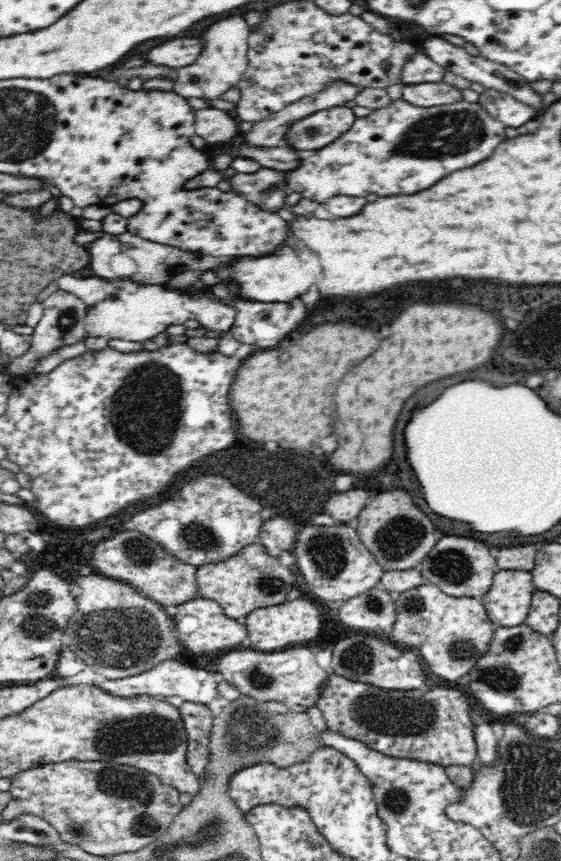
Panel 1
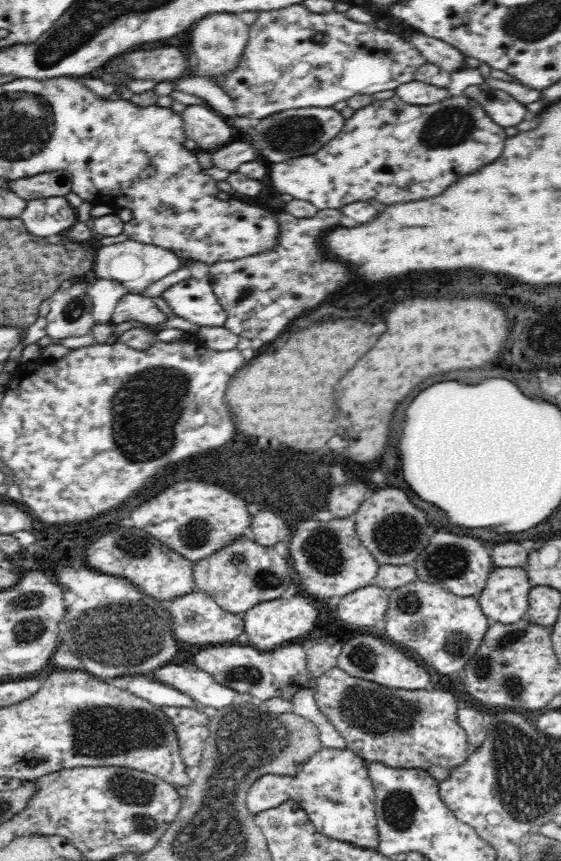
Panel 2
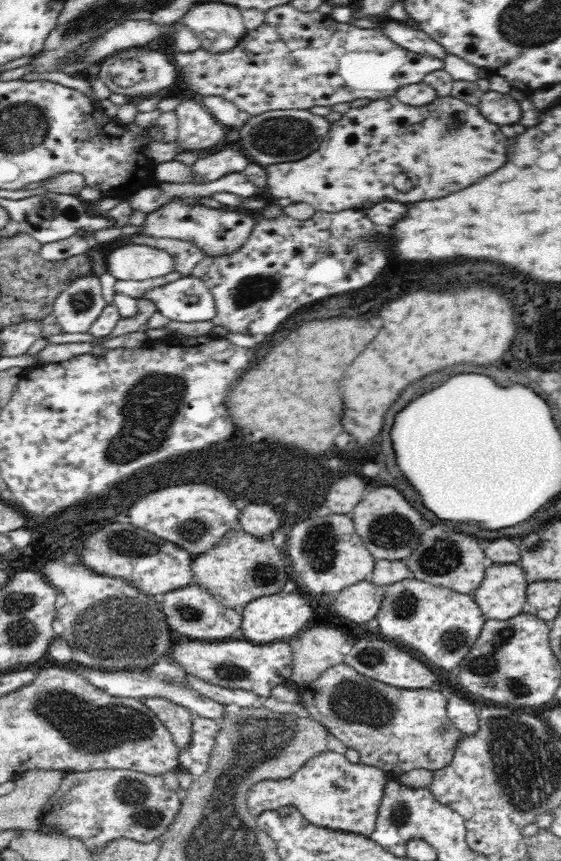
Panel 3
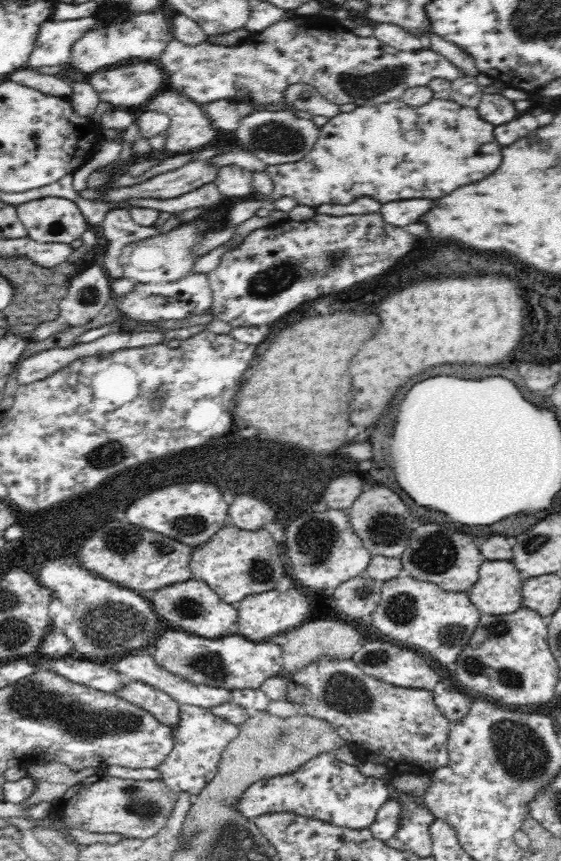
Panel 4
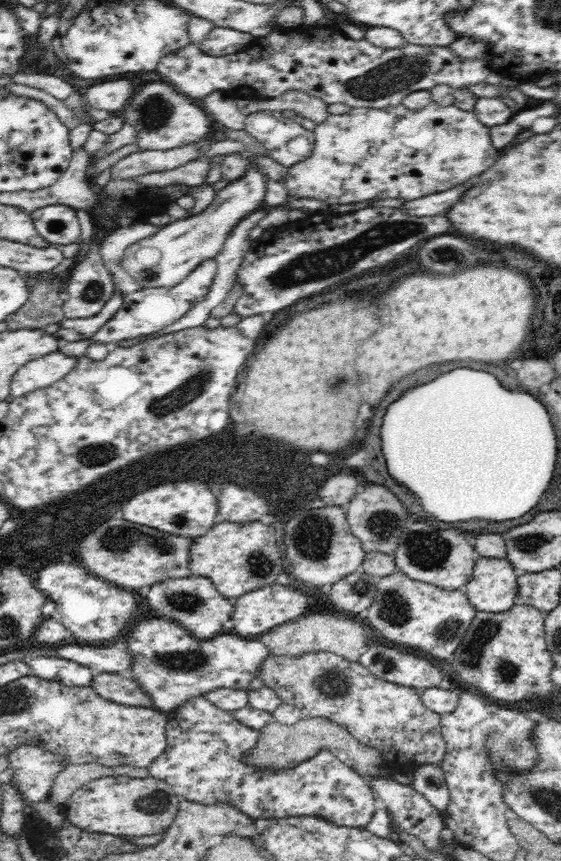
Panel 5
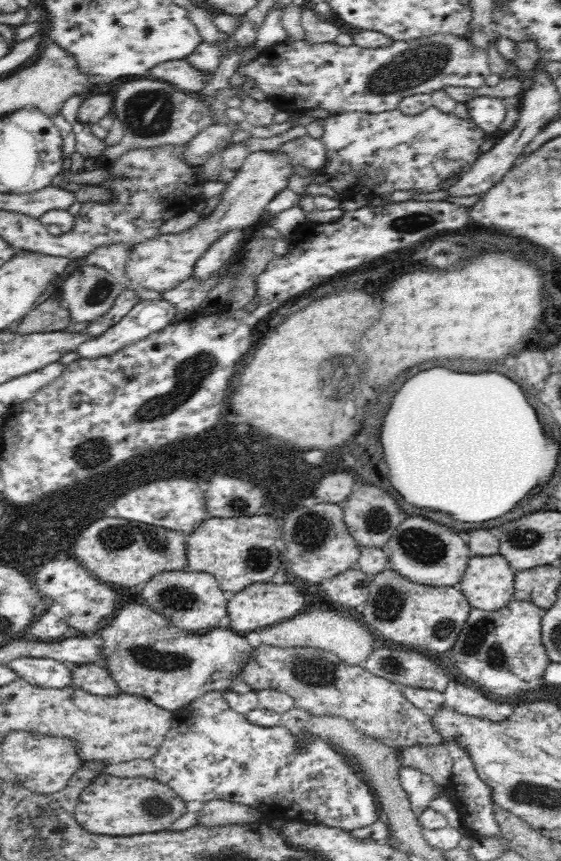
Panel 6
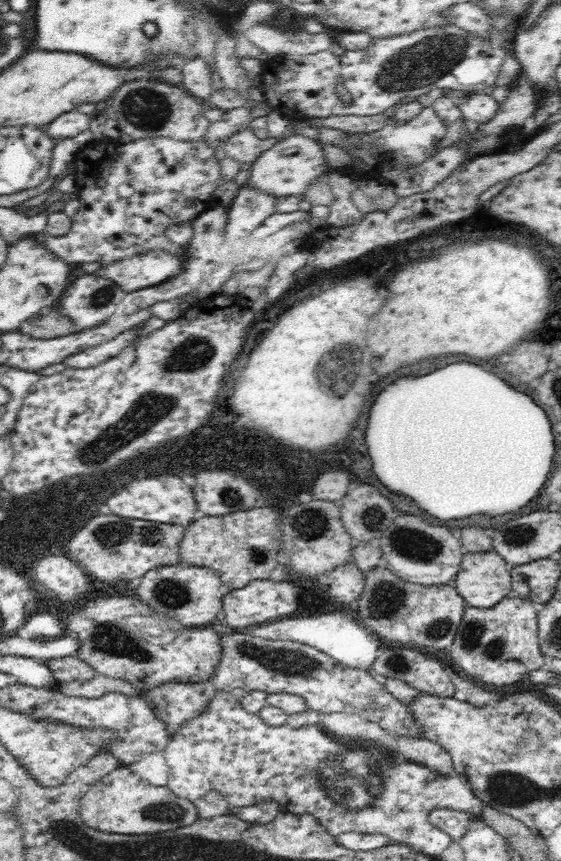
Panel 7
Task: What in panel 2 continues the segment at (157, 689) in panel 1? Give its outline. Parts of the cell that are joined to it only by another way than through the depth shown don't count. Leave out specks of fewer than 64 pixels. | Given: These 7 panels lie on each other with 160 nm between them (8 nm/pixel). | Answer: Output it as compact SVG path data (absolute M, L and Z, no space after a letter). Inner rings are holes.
M170 663L155 669L151 673L160 682L171 684L178 690L184 691L194 700L206 706L208 710L221 709L232 703L242 701L242 695L237 690L216 682L211 674L198 668L186 670L182 665Z

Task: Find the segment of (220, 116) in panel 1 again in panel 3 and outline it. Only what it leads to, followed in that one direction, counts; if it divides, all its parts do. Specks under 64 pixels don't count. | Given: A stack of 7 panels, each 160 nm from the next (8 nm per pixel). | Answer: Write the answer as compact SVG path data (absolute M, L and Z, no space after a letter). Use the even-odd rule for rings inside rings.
M191 99L180 100L173 111L179 124L175 141L181 148L189 151L204 150L224 141L227 128L198 102Z

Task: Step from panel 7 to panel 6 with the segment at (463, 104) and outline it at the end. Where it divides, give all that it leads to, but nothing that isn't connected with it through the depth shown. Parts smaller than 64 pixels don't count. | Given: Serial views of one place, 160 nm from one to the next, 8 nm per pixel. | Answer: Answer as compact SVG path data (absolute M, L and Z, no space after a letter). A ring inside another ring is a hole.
M476 96L466 101L469 119L486 133L495 132L506 116L502 99Z

